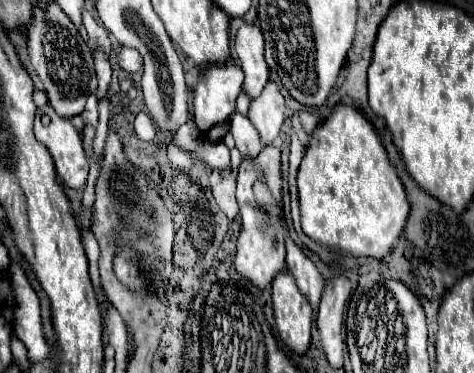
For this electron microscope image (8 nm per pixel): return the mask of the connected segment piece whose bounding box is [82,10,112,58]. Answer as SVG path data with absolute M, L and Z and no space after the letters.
M87 10L82 11L82 23L89 34L87 44L92 55L98 49L101 49L106 57L110 58L112 55L112 45L107 30L100 26Z

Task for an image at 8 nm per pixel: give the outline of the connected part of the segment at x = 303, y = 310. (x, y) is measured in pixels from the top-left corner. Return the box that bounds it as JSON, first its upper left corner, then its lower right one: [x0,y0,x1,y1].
[272,271,312,355]

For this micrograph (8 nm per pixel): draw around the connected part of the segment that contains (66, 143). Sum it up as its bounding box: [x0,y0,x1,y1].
[34,105,88,189]

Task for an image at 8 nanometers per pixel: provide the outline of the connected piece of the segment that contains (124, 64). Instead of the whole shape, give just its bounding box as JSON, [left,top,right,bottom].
[114,45,142,75]

